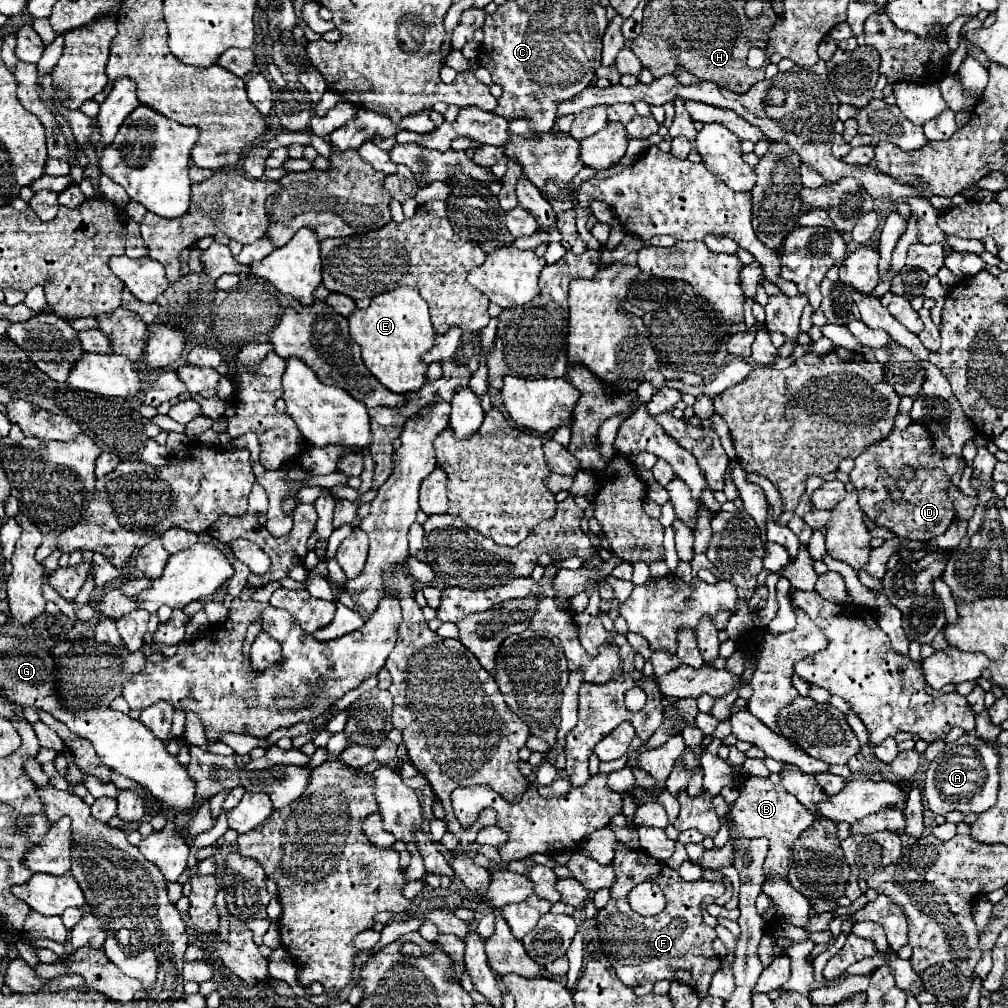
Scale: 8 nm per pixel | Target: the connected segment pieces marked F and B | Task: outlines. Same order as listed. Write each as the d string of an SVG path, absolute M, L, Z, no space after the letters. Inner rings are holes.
M622 843L614 845L614 853L616 853L616 883L610 887L610 901L606 903L606 907L602 907L596 913L596 929L598 929L598 939L602 943L602 951L604 955L610 959L612 969L616 971L618 979L626 985L626 987L636 987L636 985L646 985L646 983L658 983L658 981L680 981L690 985L696 995L700 999L706 997L710 981L714 977L714 973L718 971L720 959L714 955L712 951L712 941L716 939L716 931L714 927L706 925L700 913L700 905L706 899L716 899L724 893L724 885L716 883L716 881L684 881L680 877L678 871L666 867L664 863L652 859L650 855L642 853L642 851L632 851L628 847L624 847ZM642 881L654 881L660 885L660 889L666 895L666 909L662 913L658 913L656 917L640 917L638 913L634 913L628 905L626 895L630 893L630 889Z
M752 775L740 781L740 797L730 807L730 815L732 815L732 827L730 827L732 839L736 839L736 835L744 837L760 835L770 839L770 851L764 863L766 875L768 873L788 875L790 849L794 841L800 837L800 833L806 831L814 821L814 815L802 803L798 803L794 795L790 795L782 785L774 785L764 777L752 777Z

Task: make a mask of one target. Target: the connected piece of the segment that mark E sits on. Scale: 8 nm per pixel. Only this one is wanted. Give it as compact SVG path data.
M402 287L402 289L392 289L382 295L376 295L366 309L354 309L348 317L350 321L350 335L352 339L360 345L362 349L362 361L368 367L368 371L392 393L410 393L418 391L426 383L426 363L420 363L420 357L428 353L434 345L434 327L430 323L430 313L428 313L428 303L420 297L416 289Z

